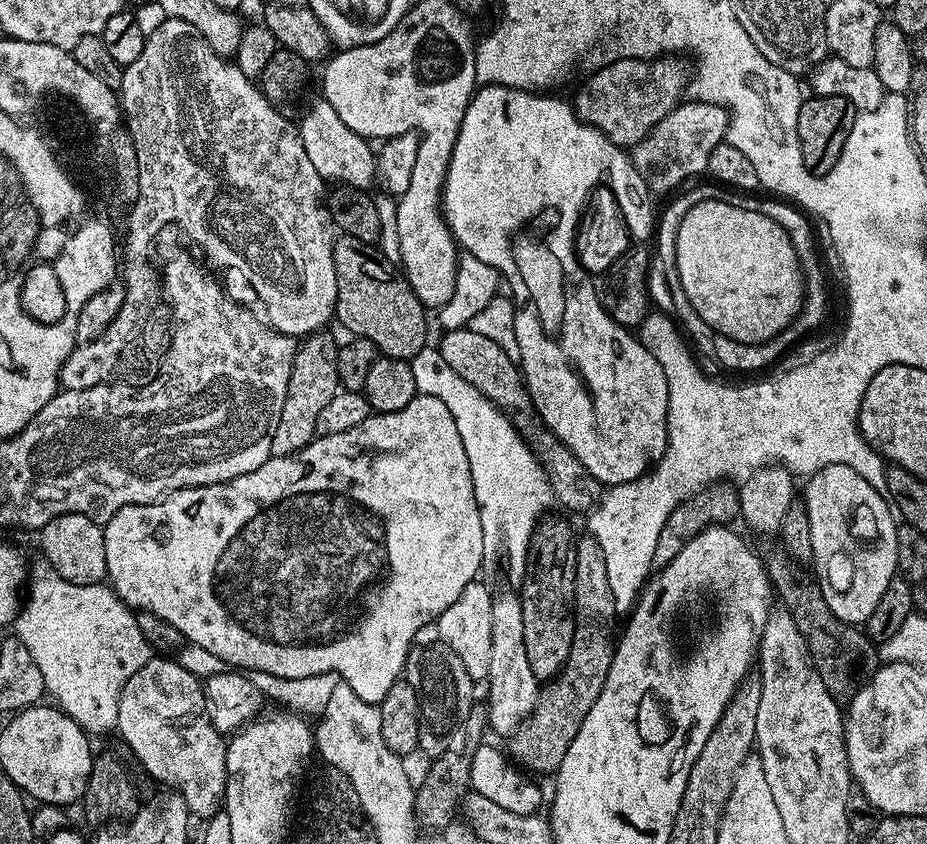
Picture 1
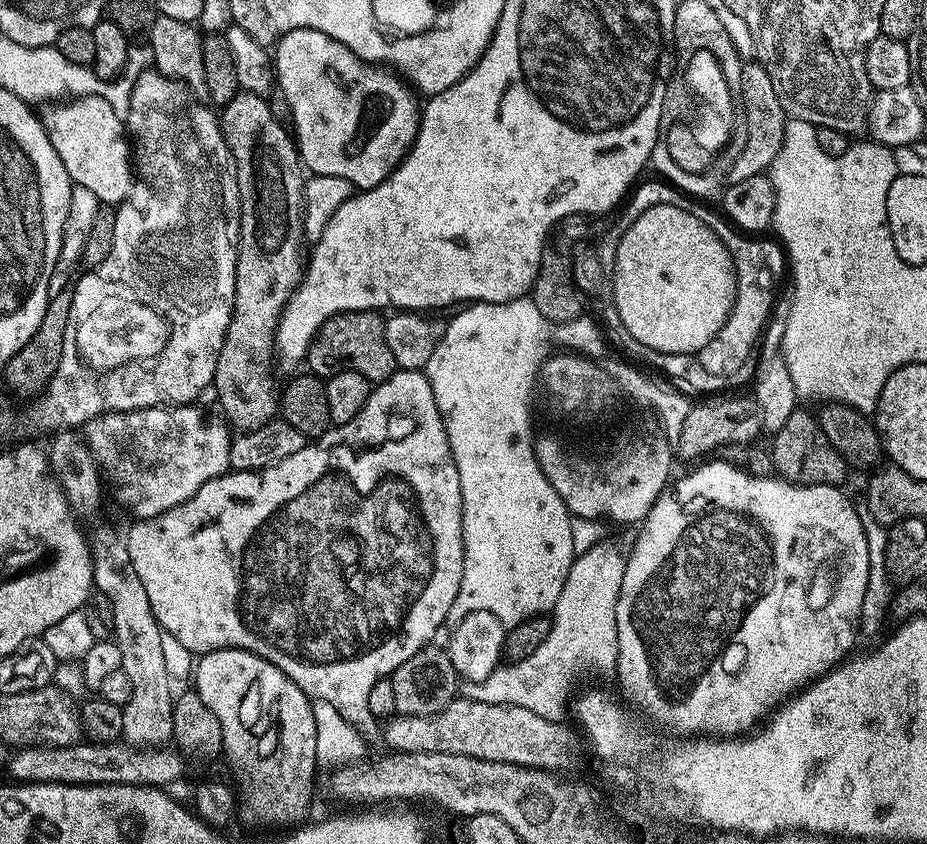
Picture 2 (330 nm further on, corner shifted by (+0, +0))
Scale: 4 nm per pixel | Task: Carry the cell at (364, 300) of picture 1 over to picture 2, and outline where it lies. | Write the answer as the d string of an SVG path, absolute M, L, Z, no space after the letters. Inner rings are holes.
M376 310L343 312L331 316L308 347L307 371L317 378L327 378L339 372L353 372L373 382L388 380L397 371L397 367L394 354L390 354L390 346L386 346L384 321L385 317Z

